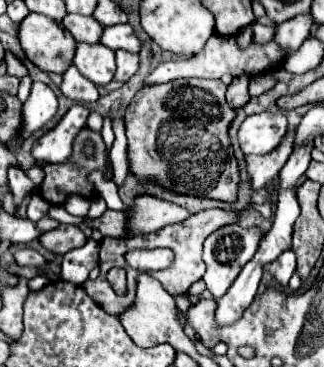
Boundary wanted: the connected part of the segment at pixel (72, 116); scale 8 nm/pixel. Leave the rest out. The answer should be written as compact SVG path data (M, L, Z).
M76 104L72 106L64 118L58 122L56 128L46 132L42 138L38 138L32 146L32 156L38 164L50 162L50 164L62 164L70 160L72 144L82 128L86 128L90 110Z

